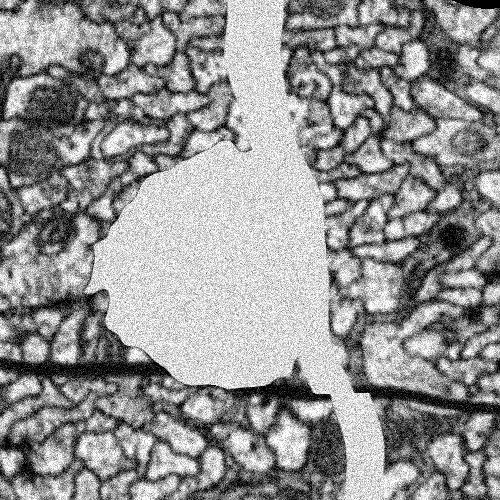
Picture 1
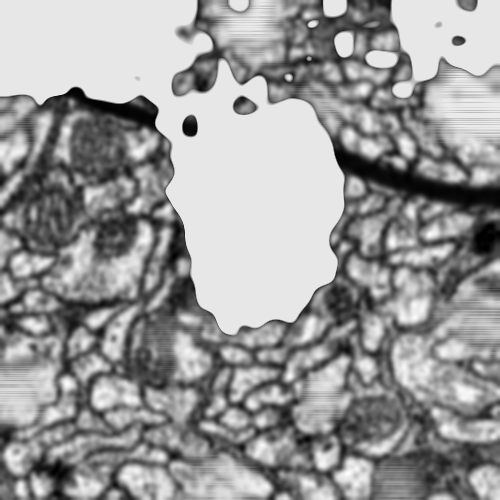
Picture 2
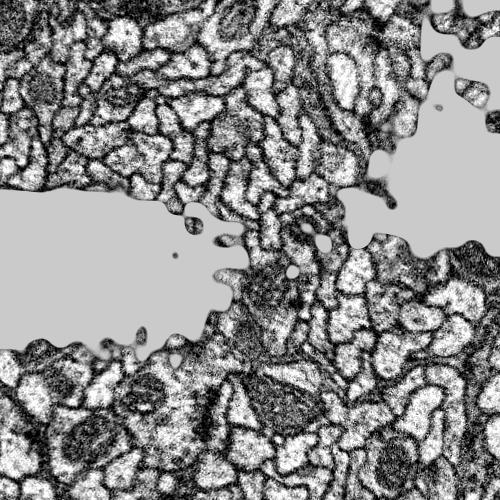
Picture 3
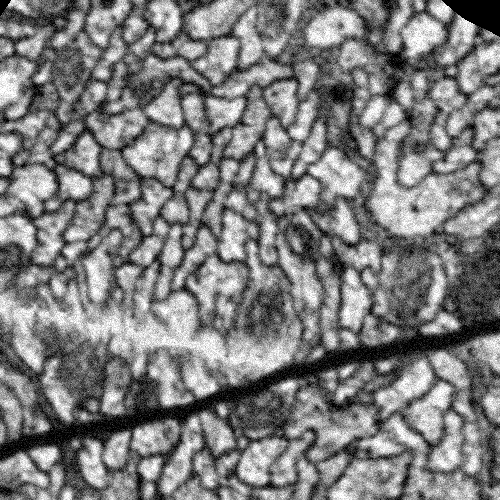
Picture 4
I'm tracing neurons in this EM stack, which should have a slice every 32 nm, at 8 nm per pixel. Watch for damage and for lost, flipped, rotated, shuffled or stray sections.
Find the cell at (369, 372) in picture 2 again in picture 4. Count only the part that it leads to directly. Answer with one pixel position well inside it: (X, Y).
(367, 253)

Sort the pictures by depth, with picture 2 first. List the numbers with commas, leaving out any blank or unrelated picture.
2, 1, 4, 3

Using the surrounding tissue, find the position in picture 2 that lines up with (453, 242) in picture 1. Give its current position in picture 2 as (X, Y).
(489, 242)

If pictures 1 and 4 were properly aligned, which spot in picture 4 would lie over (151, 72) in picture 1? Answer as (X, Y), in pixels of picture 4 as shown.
(56, 207)

